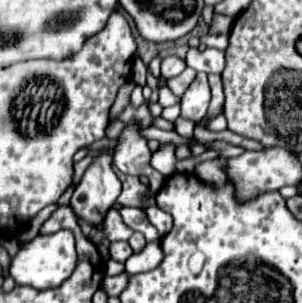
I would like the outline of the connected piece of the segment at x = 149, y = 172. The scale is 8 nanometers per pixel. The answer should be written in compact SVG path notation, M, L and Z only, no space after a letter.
M127 125L123 135L119 137L113 163L121 173L135 175L135 177L147 177L149 187L153 191L159 191L165 181L165 177L151 167L151 151L147 147L147 141L139 135L139 127L135 125Z

